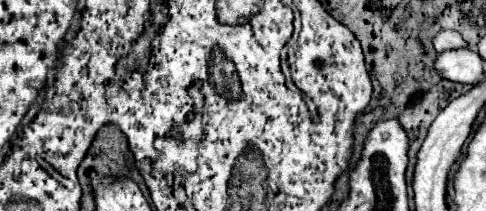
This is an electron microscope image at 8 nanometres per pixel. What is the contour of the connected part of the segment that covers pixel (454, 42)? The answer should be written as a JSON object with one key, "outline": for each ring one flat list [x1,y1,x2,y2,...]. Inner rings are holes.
{"outline":[[440,31,436,37,434,37,434,49,438,53,442,51,450,51,450,49,462,49,462,47,468,47,468,43,460,37,460,33,456,31]]}

